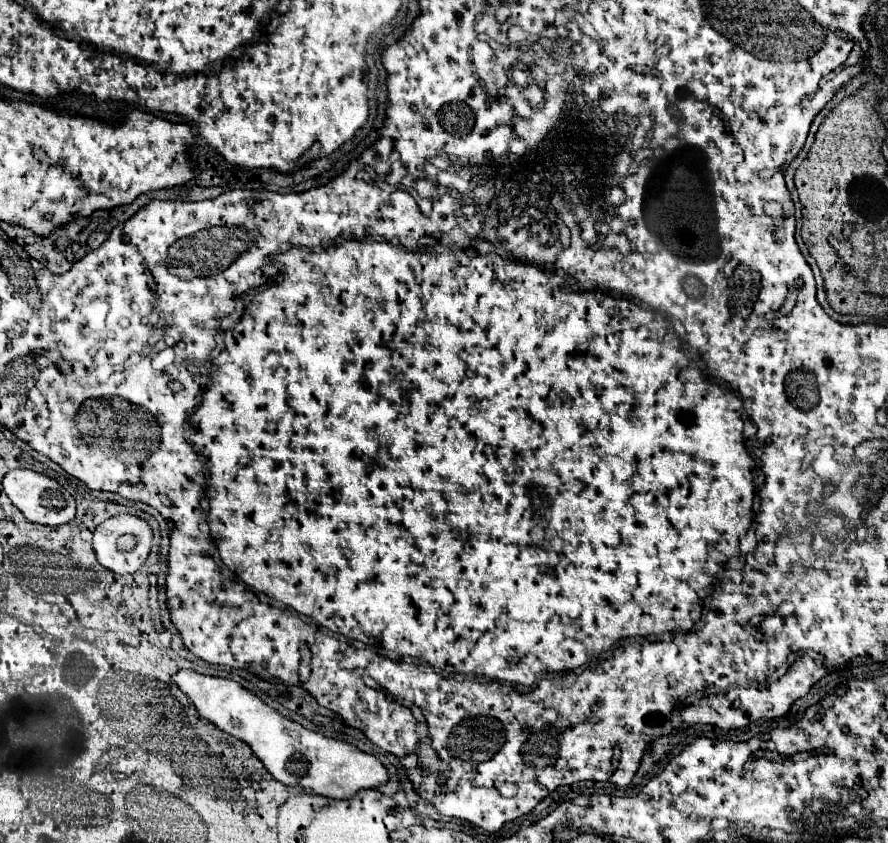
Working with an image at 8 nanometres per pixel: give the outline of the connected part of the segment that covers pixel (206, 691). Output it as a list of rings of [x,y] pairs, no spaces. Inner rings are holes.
[[[178,670],[172,676],[172,682],[192,700],[202,718],[228,734],[242,738],[258,754],[268,772],[286,786],[302,786],[320,796],[348,800],[358,790],[378,788],[390,780],[384,764],[372,754],[366,754],[348,742],[306,730],[234,680],[204,676],[194,670]]]

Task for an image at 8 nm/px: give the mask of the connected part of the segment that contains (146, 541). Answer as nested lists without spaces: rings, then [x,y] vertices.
[[[118,514],[108,518],[106,522],[102,522],[96,530],[94,530],[94,552],[98,556],[98,562],[116,572],[116,574],[132,574],[136,572],[148,558],[150,550],[152,550],[152,528],[146,520],[132,516],[132,514]]]

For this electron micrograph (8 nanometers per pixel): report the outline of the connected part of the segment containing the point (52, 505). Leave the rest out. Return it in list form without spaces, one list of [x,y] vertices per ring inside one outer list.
[[[18,468],[10,470],[4,476],[4,492],[12,500],[12,504],[30,520],[36,524],[46,524],[46,526],[60,526],[68,524],[74,520],[76,514],[76,502],[70,492],[66,492],[54,478],[48,478],[42,472],[34,472],[28,468]]]

